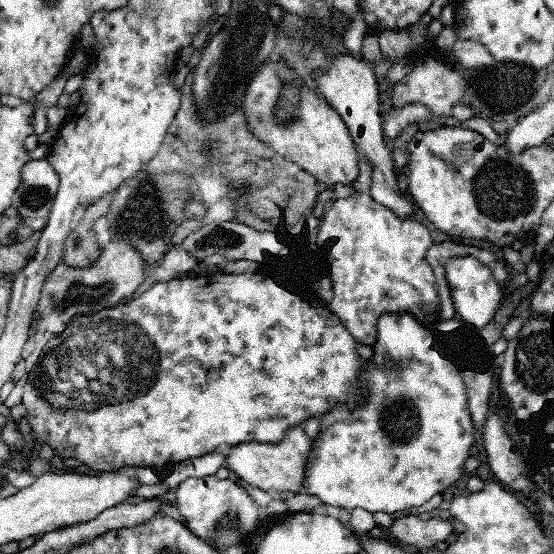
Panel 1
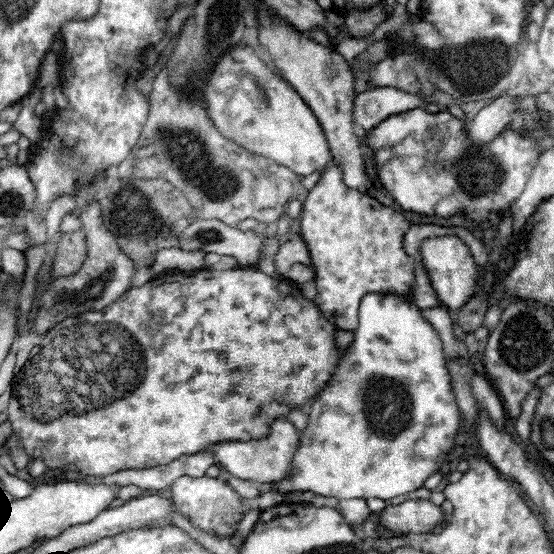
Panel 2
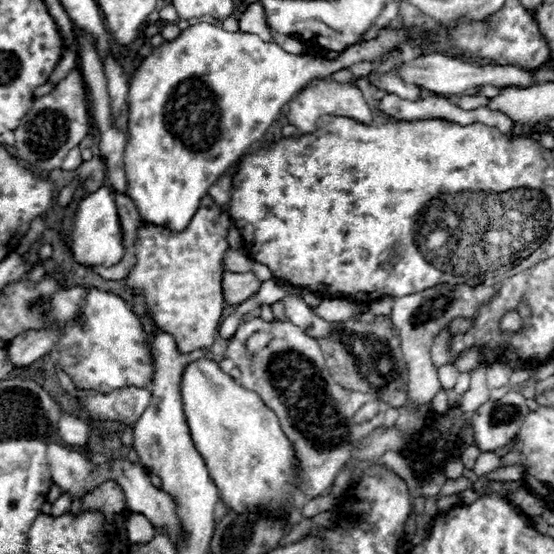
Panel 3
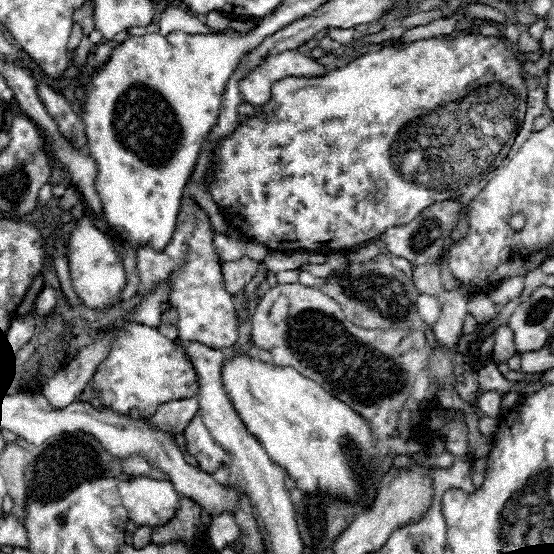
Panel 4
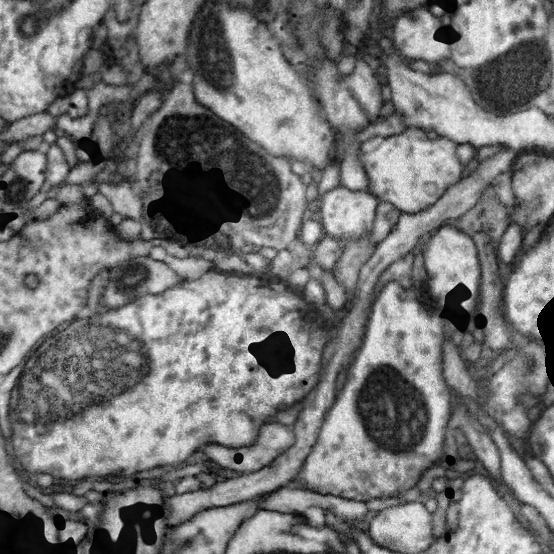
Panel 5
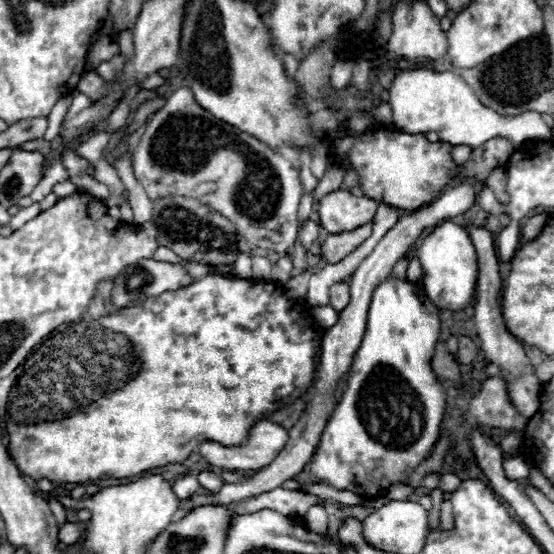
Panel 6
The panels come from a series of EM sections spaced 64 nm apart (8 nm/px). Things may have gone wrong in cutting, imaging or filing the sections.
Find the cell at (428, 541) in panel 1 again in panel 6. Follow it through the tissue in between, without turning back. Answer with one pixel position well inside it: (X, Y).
(401, 527)

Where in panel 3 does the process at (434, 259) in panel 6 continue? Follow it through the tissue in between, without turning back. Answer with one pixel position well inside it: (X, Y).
(95, 238)

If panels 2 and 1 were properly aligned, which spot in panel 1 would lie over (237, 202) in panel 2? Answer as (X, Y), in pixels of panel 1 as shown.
(259, 207)

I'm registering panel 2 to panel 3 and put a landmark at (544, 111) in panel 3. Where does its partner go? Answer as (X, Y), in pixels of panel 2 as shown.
(49, 504)

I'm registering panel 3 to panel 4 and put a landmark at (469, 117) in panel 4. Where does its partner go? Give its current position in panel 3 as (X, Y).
(503, 212)

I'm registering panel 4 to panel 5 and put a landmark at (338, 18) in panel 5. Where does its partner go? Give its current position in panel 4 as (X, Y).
(239, 514)

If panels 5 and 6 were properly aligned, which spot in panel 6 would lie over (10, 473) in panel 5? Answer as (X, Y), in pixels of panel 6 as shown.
(10, 473)

